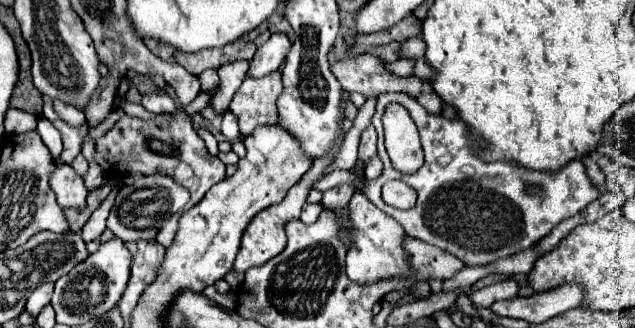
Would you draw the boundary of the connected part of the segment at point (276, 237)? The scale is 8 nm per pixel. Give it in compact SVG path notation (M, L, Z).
M336 146L328 156L316 160L316 162L310 166L310 170L302 176L302 180L300 180L296 186L292 186L292 188L288 190L286 198L284 198L280 204L268 206L268 208L264 208L264 212L258 212L258 214L252 218L252 222L250 222L248 228L244 230L242 244L240 244L240 252L238 252L236 260L234 260L234 270L236 270L236 272L246 272L248 268L262 266L262 264L266 264L270 258L278 256L278 254L284 250L284 246L286 246L286 232L284 232L284 226L286 226L290 220L298 220L298 218L300 218L300 210L302 210L304 202L306 202L310 184L312 184L314 180L318 180L318 178L324 176L322 172L324 172L324 168L332 162L332 156L338 152L338 148L340 148L340 146Z

